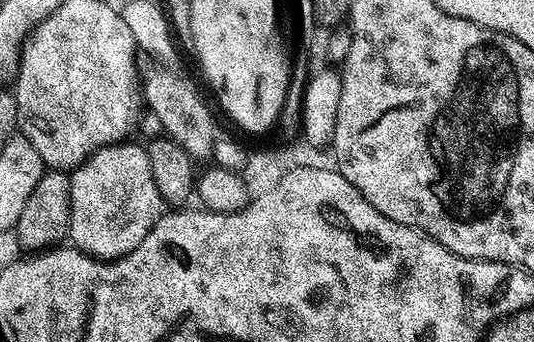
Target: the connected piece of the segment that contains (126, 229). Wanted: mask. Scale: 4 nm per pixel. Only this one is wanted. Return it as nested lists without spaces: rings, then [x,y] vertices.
[[[123,141],[100,148],[87,157],[81,165],[69,172],[70,177],[70,233],[69,242],[91,255],[93,259],[109,261],[130,255],[144,237],[156,226],[164,214],[160,189],[152,179],[152,165],[148,165],[148,153],[140,142]]]

